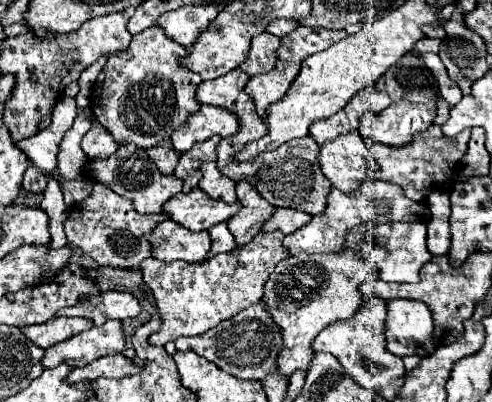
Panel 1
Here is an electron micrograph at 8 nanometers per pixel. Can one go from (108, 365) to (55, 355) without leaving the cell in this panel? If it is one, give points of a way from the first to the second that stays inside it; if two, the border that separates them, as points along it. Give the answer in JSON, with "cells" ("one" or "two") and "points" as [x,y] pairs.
{"cells":"two","points":[[73,368],[80,368],[86,366],[87,364],[91,364],[91,362],[94,362],[97,358],[102,358],[103,356],[112,356],[121,353]]}

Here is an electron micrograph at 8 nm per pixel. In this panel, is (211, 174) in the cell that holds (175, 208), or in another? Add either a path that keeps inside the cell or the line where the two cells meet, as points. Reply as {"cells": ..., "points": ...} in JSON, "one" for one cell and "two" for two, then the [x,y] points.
{"cells":"two","points":[[198,187],[209,198],[223,201],[224,205],[235,204],[238,201]]}

